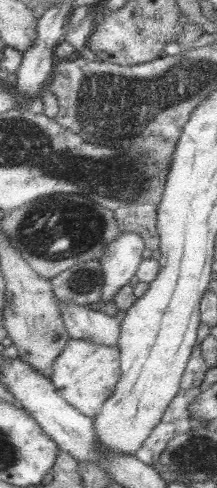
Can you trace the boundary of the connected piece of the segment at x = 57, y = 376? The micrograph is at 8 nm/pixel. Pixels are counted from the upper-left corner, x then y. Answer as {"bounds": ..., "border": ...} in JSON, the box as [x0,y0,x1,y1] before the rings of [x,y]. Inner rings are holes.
{"bounds":[52,339,123,417],"border":[[[72,339],[66,350],[62,352],[62,356],[56,361],[52,378],[59,391],[76,408],[79,408],[83,413],[87,413],[88,416],[96,417],[105,408],[104,404],[107,403],[107,400],[115,395],[116,390],[118,390],[118,383],[123,378],[123,352],[118,346],[95,344],[83,339]]]}

